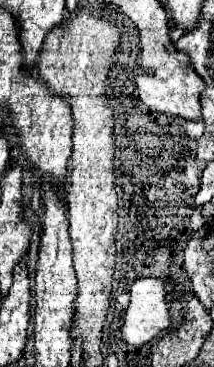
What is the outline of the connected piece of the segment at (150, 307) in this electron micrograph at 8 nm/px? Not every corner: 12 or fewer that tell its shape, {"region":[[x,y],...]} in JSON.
{"region":[[138,278],[122,338],[152,342],[170,326],[162,280]]}

